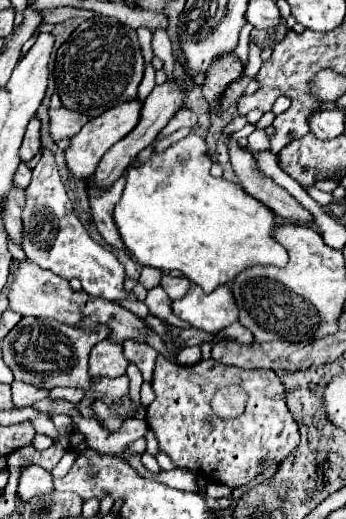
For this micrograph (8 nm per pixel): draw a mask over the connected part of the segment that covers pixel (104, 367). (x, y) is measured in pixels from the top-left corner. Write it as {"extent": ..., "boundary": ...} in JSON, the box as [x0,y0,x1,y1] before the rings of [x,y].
{"extent":[89,340,129,378],"boundary":[[[105,340],[105,342],[99,342],[91,350],[89,370],[93,370],[93,374],[97,374],[97,378],[123,376],[127,366],[129,366],[129,360],[123,356],[123,344],[119,344],[119,342]]]}

